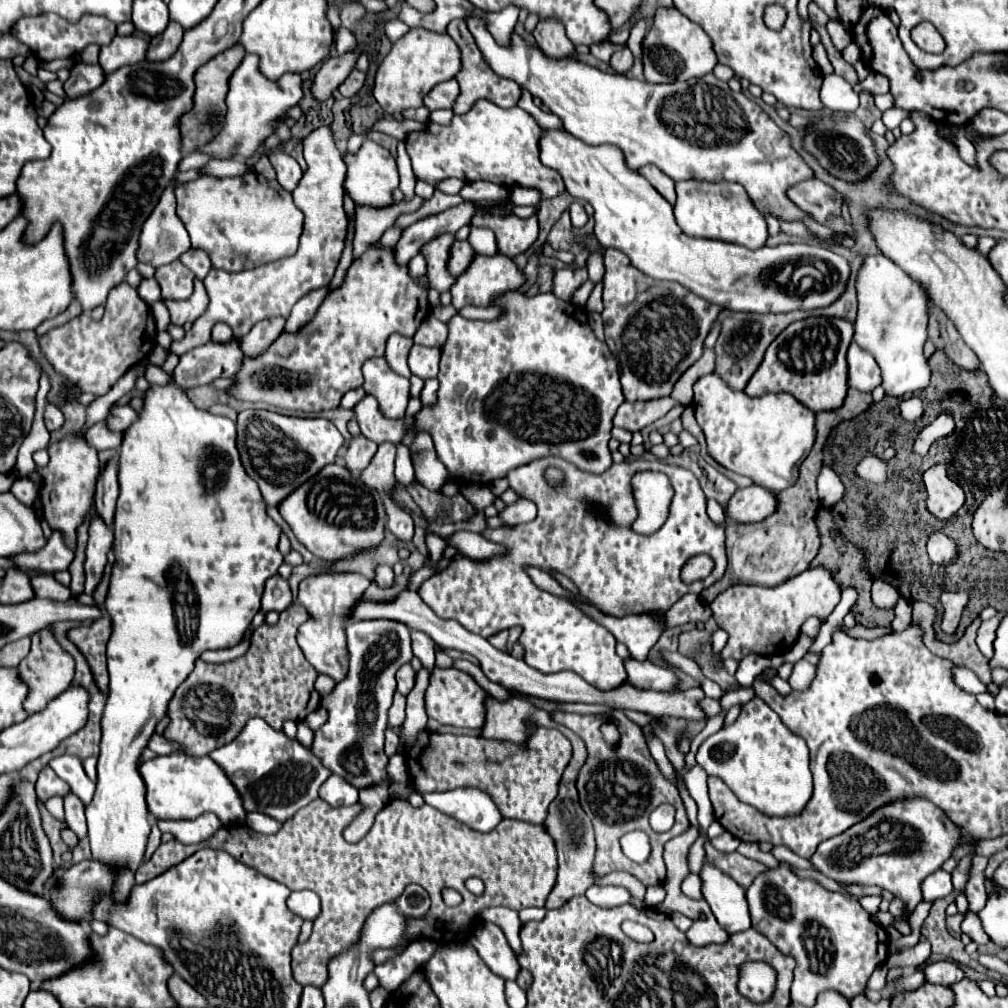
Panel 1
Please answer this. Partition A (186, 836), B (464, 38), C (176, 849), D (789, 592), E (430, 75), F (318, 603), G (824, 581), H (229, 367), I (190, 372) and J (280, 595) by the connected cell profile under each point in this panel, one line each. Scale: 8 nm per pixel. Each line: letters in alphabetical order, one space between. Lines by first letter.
A
B
C
D G
E
F
H I
J

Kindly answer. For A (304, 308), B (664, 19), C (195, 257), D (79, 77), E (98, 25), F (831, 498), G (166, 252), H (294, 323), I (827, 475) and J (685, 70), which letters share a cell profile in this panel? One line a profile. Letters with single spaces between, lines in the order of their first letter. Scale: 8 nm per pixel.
A H
B J
C
D
E
F I
G

